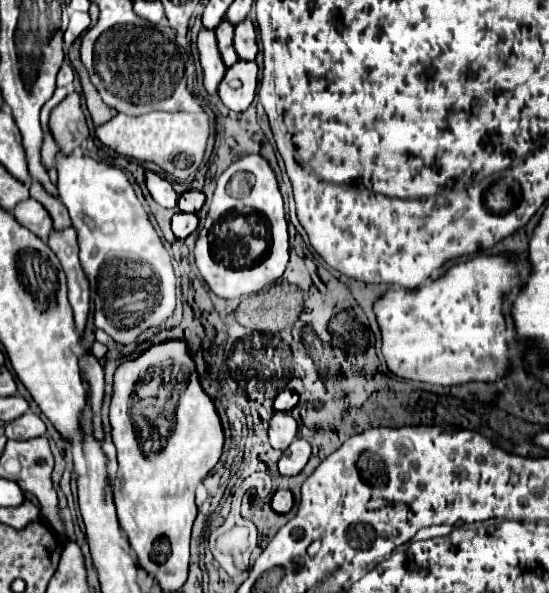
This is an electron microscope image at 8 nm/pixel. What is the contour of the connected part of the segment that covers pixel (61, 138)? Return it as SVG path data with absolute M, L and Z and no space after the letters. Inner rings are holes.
M74 91L60 101L50 113L50 131L62 153L72 153L88 139L90 131L80 107L80 95Z

